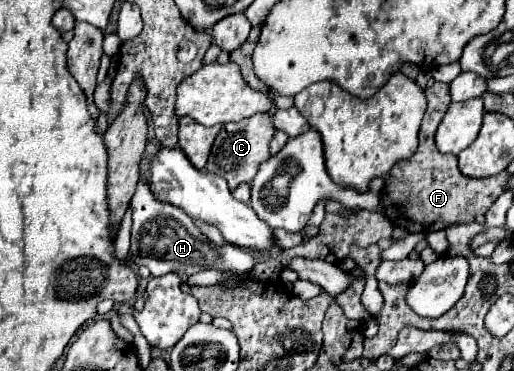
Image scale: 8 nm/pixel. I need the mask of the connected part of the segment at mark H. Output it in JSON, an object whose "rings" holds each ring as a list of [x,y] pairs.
{"rings":[[[139,173],[139,183],[135,195],[131,199],[131,261],[141,267],[149,267],[153,277],[161,277],[165,273],[177,273],[181,277],[189,277],[199,273],[201,269],[217,269],[217,271],[231,271],[235,275],[249,273],[255,267],[255,261],[241,249],[231,245],[211,245],[199,229],[195,229],[193,219],[179,207],[161,203],[155,199],[153,191],[149,189],[147,179]]]}

